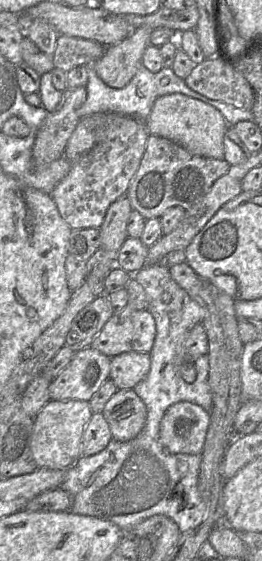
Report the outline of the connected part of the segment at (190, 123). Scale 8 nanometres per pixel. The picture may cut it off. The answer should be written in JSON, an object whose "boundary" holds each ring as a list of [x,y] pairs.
{"boundary":[[[181,93],[157,98],[145,126],[151,135],[169,139],[188,152],[213,159],[224,159],[223,137],[227,122],[215,107]]]}

